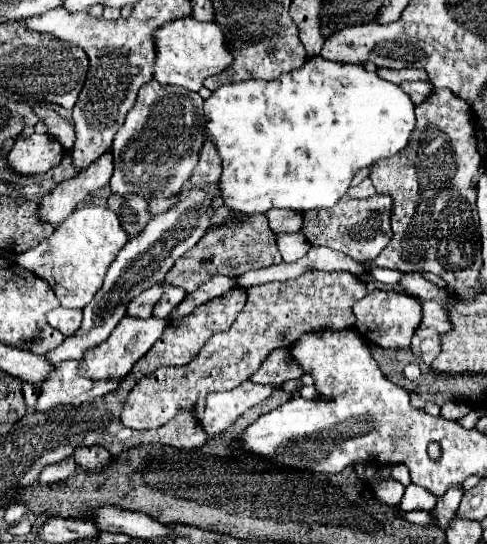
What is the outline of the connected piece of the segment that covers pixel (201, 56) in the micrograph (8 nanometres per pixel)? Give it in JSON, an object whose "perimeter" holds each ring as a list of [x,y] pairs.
{"perimeter":[[[193,17],[175,19],[159,27],[159,31],[153,33],[153,39],[157,55],[153,75],[163,85],[179,85],[189,91],[199,91],[207,77],[219,75],[233,61],[231,53],[225,47],[225,37],[213,21],[207,23],[207,21],[197,21]]]}

